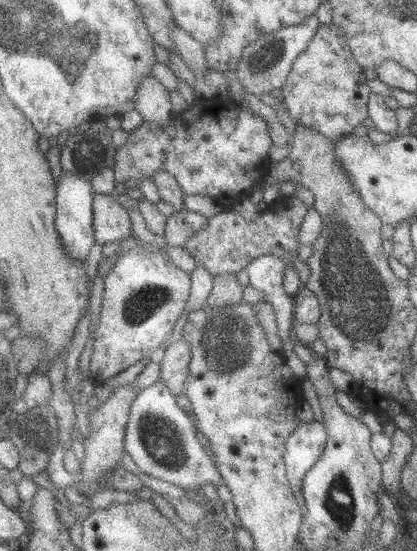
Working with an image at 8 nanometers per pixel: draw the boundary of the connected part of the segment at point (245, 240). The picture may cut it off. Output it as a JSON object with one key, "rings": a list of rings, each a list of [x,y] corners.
{"rings":[[[295,195],[283,196],[276,200],[271,207],[264,207],[264,215],[256,221],[248,220],[236,210],[224,211],[212,217],[210,225],[204,231],[198,231],[188,241],[187,250],[197,262],[204,262],[212,274],[238,274],[247,269],[256,258],[266,254],[276,254],[288,266],[292,266],[298,273],[303,285],[310,279],[310,265],[298,257],[298,232],[304,222],[310,206],[298,199]]]}

